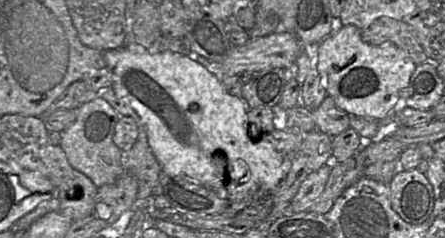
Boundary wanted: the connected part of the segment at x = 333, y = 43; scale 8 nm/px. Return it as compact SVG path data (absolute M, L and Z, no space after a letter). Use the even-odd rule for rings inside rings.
M343 25L338 32L331 33L317 45L317 72L326 89L326 96L332 97L336 105L348 114L382 119L397 110L402 105L404 90L415 67L416 64L401 48L392 43L369 44L363 41L361 30L353 25Z

